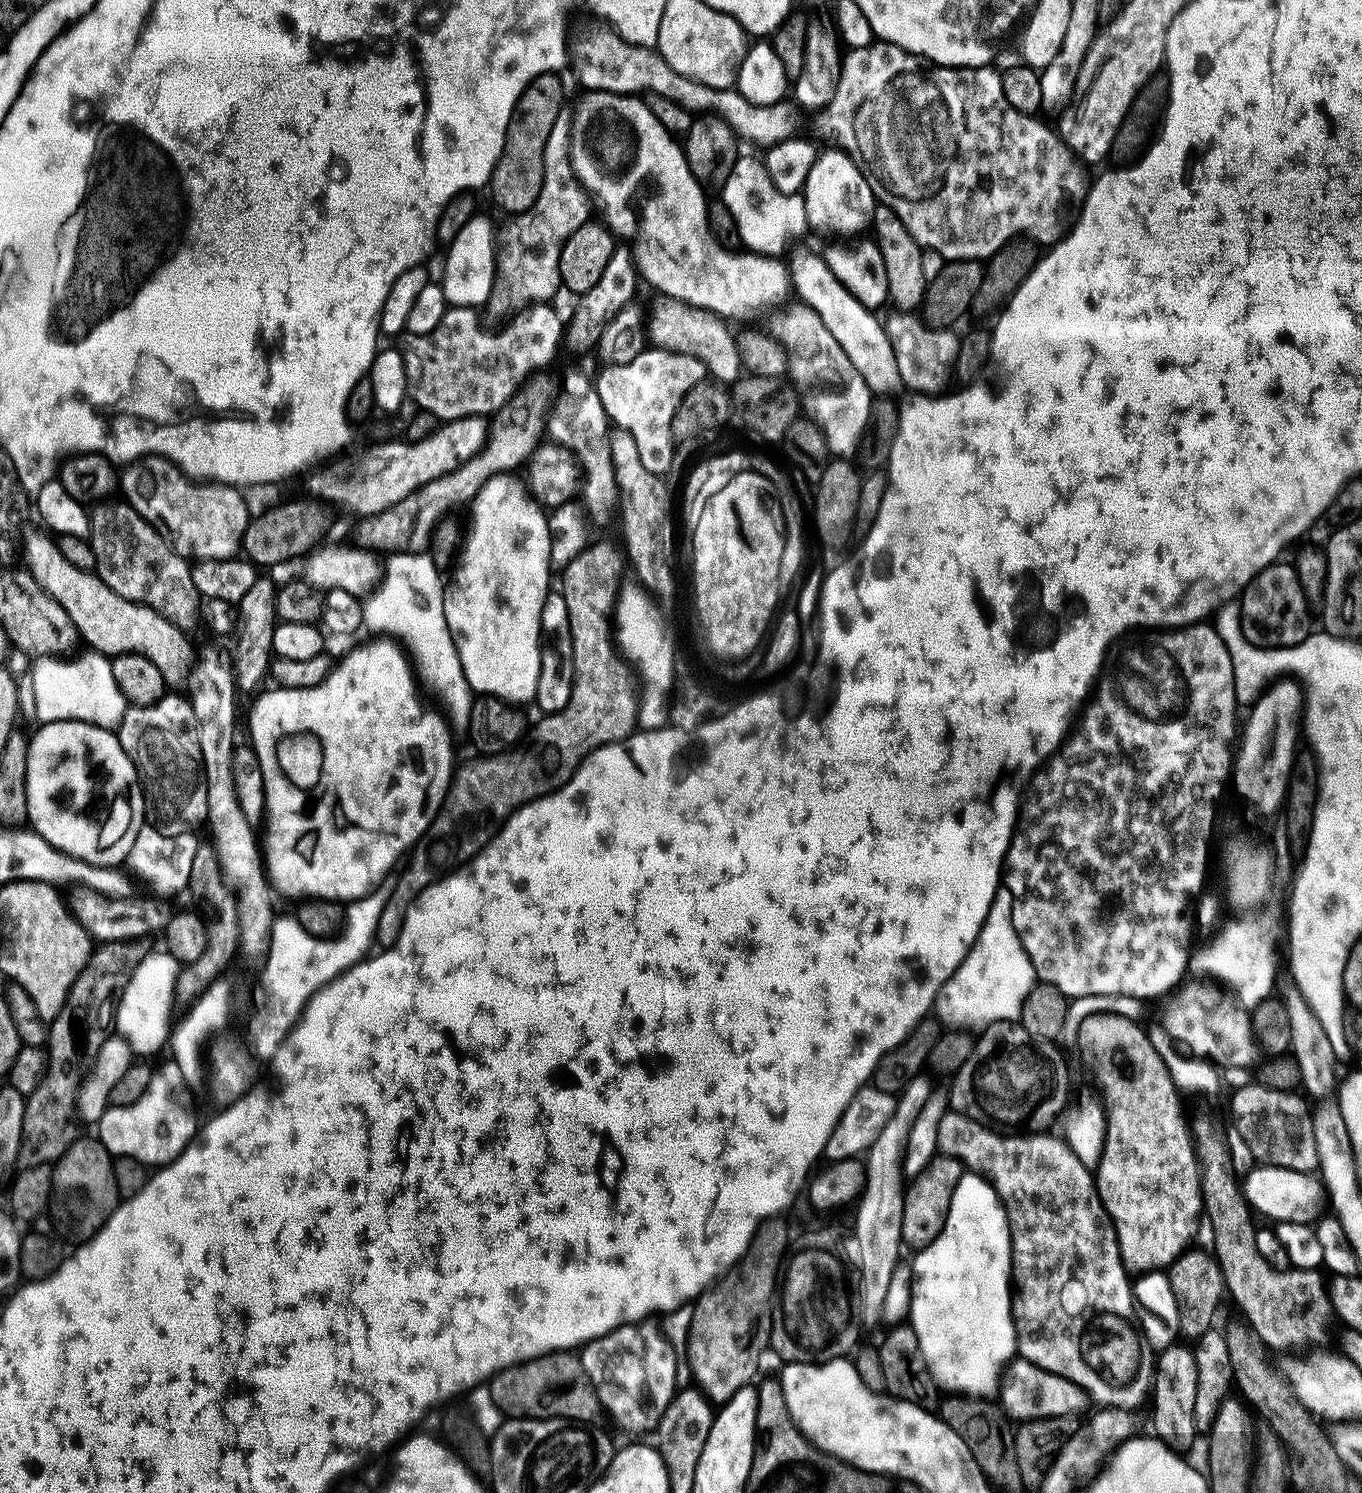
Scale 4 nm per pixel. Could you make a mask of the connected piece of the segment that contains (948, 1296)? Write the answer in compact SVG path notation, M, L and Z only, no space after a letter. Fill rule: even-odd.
M965 1171L958 1186L954 1186L954 1198L942 1234L938 1234L930 1246L919 1249L915 1256L916 1261L910 1264L913 1278L910 1323L914 1334L918 1334L918 1346L922 1346L928 1373L941 1389L946 1388L947 1393L995 1397L1010 1361L1017 1355L1018 1345L1016 1322L1012 1319L1012 1235L1008 1229L1008 1215L991 1182L979 1172Z

